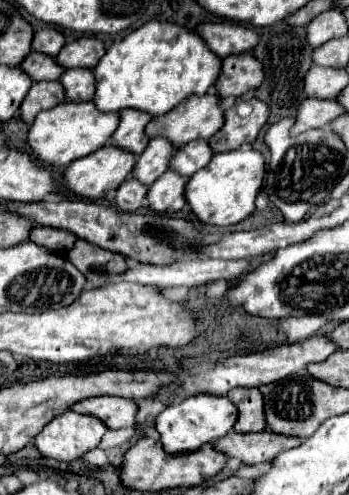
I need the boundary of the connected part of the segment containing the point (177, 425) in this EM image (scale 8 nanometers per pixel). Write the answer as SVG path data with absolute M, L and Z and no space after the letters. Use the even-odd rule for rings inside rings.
M197 394L189 396L181 402L173 402L157 416L157 432L159 440L169 454L181 454L181 452L193 452L201 448L207 442L215 442L221 436L225 436L235 420L239 416L239 410L233 402L227 400L227 396L213 396L213 394Z

